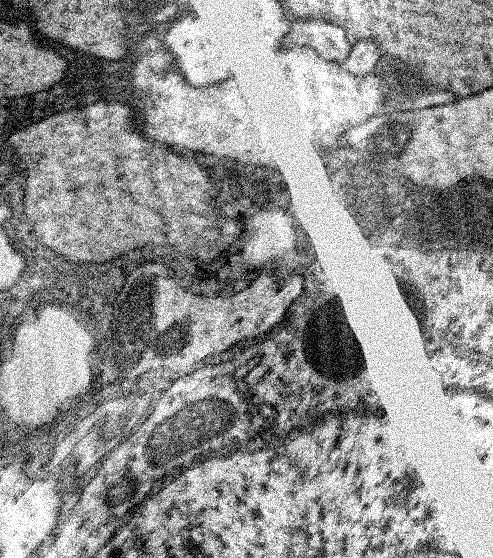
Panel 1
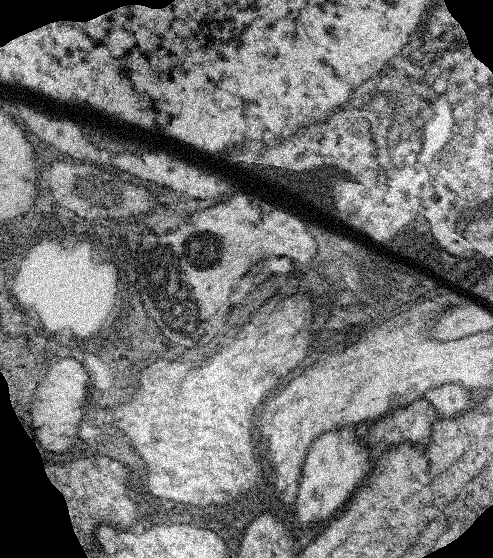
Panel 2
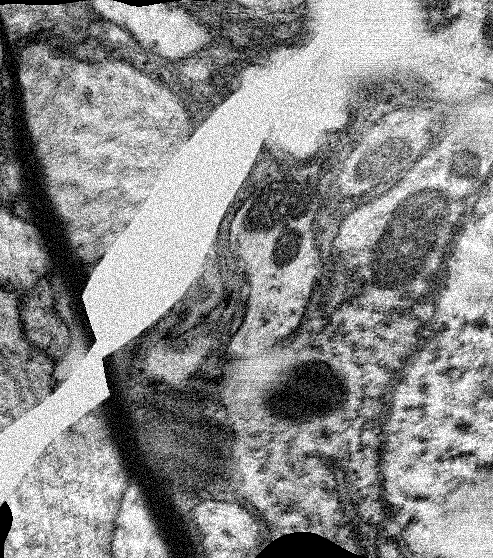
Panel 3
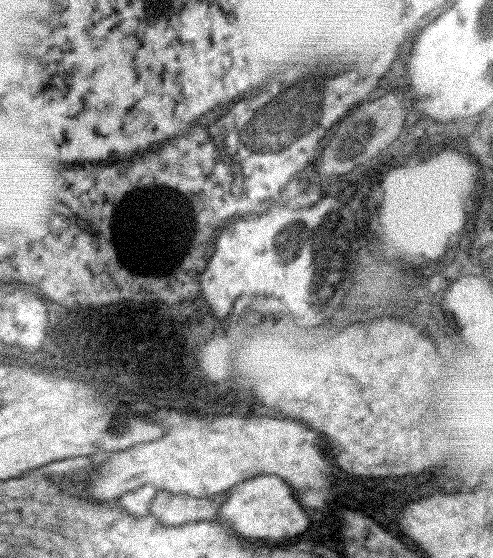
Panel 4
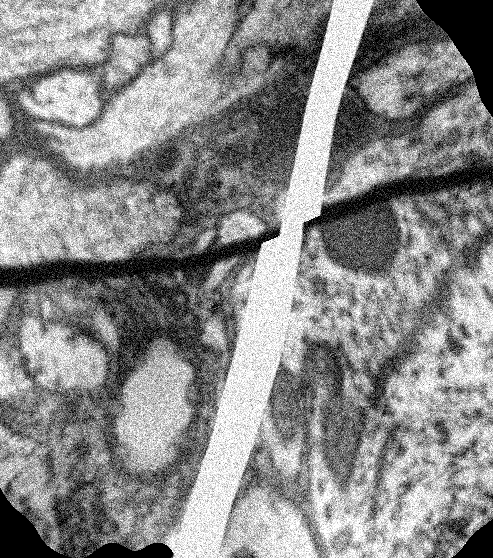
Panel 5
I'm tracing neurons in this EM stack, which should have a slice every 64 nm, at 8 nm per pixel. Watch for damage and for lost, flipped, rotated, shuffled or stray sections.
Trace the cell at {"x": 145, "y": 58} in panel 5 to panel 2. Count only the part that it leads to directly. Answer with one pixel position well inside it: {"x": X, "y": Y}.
{"x": 416, "y": 422}

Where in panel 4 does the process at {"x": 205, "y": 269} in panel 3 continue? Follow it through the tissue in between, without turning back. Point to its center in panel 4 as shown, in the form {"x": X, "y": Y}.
{"x": 369, "y": 395}

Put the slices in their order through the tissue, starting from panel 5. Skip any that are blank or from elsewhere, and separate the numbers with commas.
5, 2, 4, 1, 3

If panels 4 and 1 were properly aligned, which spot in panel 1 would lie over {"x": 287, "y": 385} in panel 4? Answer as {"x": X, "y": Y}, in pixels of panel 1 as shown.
{"x": 188, "y": 194}

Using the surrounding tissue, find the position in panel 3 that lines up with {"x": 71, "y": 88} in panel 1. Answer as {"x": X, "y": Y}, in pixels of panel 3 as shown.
{"x": 6, "y": 110}

